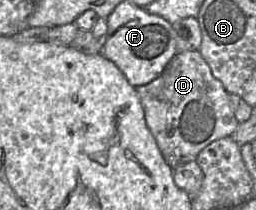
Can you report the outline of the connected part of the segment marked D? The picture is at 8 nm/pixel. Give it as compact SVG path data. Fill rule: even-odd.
M199 50L178 52L162 74L152 82L135 88L144 109L145 122L172 169L195 160L202 149L215 140L232 136L240 124L232 110L229 93L216 79Z

